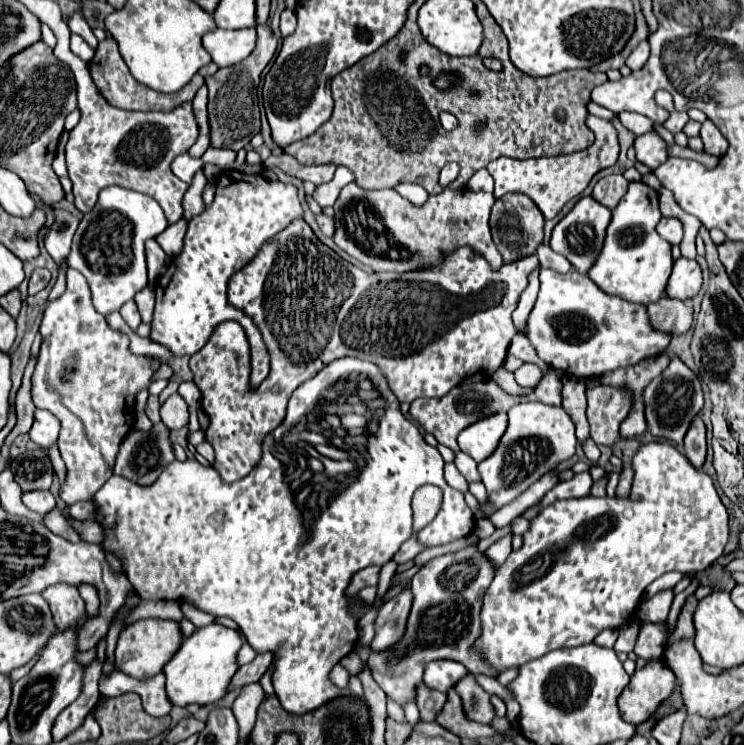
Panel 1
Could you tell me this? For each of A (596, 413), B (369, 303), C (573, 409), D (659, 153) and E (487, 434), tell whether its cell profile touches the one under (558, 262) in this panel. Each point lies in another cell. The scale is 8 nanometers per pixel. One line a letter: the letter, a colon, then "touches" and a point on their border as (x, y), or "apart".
A: apart
B: touches (538, 260)
C: apart
D: apart
E: apart

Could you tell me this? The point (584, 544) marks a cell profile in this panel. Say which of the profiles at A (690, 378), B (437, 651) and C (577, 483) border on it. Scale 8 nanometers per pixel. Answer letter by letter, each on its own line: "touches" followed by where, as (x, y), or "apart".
A: touches (668, 442)
B: touches (481, 628)
C: touches (564, 498)

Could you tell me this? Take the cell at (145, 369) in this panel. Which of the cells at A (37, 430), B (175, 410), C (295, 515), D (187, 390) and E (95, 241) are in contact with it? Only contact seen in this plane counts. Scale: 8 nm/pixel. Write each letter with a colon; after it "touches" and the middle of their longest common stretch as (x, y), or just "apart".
A: touches (56, 418)
B: apart
C: touches (100, 487)
D: apart
E: touches (89, 290)

